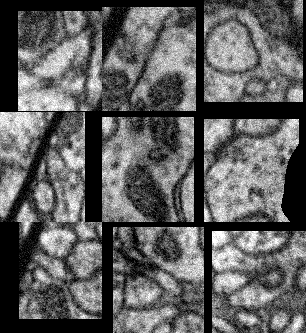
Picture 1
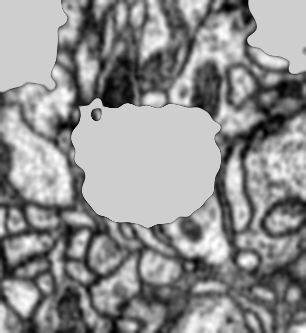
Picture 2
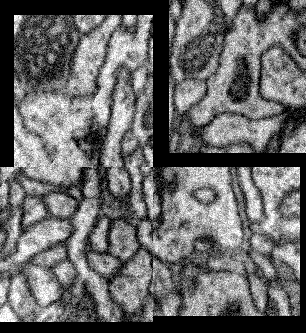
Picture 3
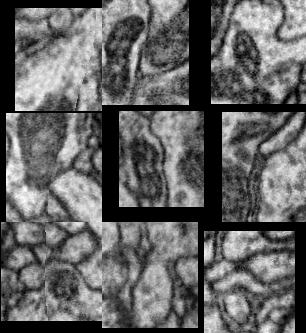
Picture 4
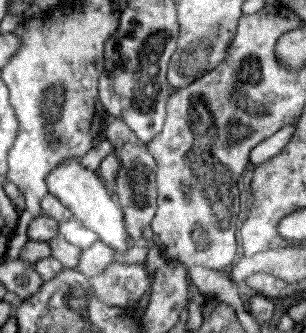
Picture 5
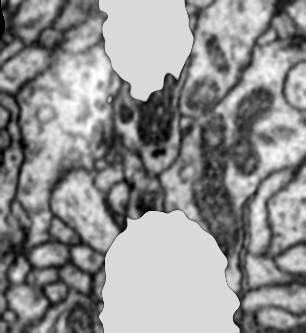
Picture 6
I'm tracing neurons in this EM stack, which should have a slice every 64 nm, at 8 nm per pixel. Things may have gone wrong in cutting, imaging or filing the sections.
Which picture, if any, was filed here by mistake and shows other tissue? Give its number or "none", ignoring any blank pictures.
none

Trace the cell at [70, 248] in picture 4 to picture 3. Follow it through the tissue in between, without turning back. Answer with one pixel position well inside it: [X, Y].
[124, 244]

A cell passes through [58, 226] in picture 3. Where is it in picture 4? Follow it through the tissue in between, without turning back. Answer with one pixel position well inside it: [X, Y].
[29, 233]

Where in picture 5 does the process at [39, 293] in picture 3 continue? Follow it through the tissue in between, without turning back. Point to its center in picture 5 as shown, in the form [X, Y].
[21, 278]

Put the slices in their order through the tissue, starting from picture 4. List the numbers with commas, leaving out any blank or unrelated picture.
4, 5, 6, 1, 2, 3

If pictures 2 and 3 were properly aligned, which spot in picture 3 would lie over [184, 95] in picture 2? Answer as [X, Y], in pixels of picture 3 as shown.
[220, 82]

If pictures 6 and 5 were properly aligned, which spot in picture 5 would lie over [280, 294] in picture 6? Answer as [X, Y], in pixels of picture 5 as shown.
[277, 262]

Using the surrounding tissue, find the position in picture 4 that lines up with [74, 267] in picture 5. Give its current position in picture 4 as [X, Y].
[66, 255]

